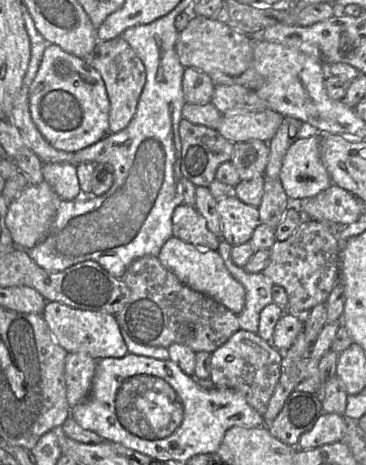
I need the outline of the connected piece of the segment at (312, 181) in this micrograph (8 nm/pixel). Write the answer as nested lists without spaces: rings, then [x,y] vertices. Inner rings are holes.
[[[317,131],[302,132],[283,158],[279,181],[293,204],[333,184],[320,157],[320,135]]]

